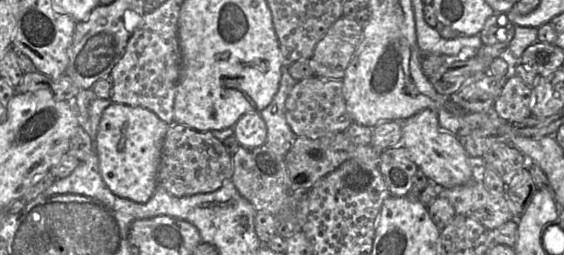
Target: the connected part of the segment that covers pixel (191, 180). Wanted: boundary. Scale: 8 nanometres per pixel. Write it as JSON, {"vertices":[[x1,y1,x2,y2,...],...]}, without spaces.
{"vertices":[[177,123,169,125,162,144,158,186,176,197,212,193,231,181,232,174,232,156,212,132,200,132]]}

